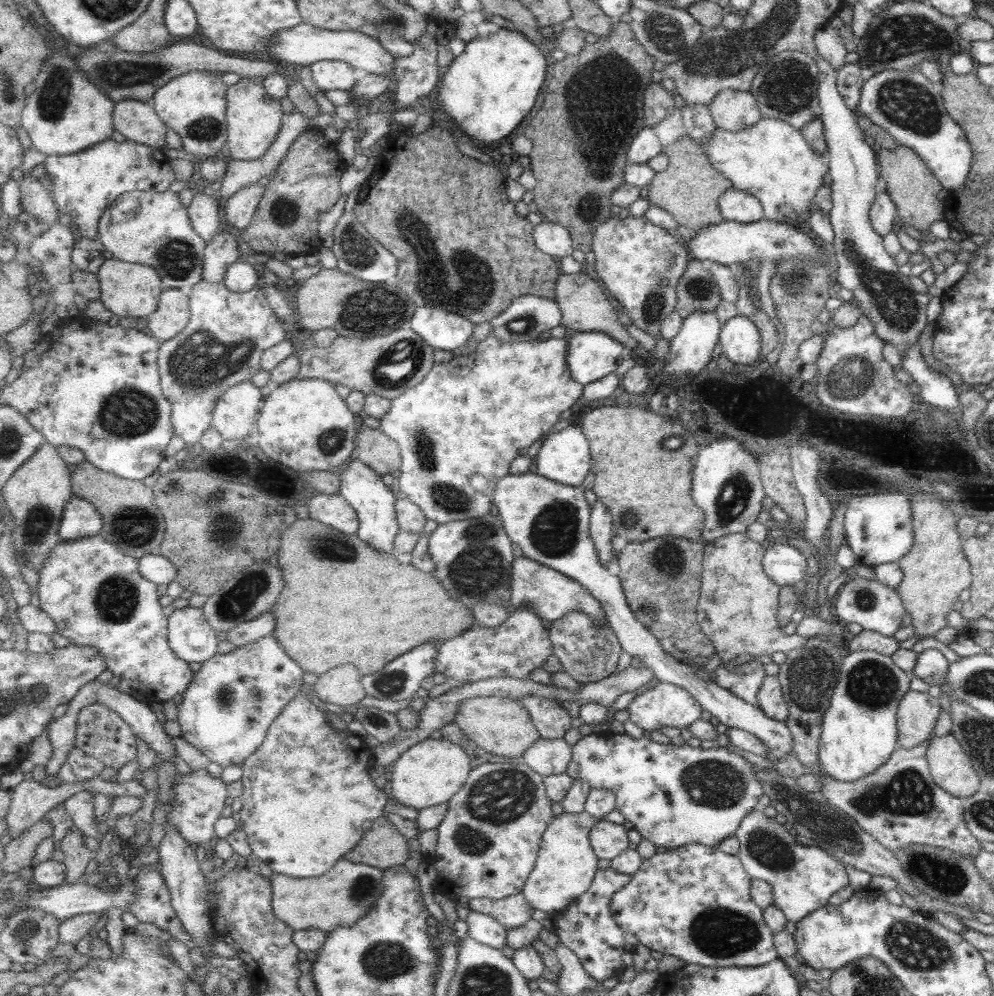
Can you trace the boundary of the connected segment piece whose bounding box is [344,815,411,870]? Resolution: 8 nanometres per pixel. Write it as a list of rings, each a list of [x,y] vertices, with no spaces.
[[[389,817],[377,818],[372,829],[361,839],[356,848],[344,858],[353,862],[369,863],[381,870],[408,861],[410,841],[397,829]]]

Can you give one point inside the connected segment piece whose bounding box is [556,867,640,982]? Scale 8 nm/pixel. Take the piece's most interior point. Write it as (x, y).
(587, 927)

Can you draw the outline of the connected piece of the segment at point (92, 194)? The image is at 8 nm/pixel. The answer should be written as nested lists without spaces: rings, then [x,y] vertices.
[[[113,138],[100,142],[97,145],[93,145],[92,147],[89,147],[88,149],[85,149],[84,151],[81,151],[80,153],[75,154],[68,154],[68,155],[49,155],[46,157],[46,159],[43,162],[43,166],[48,173],[48,176],[50,177],[50,189],[52,193],[54,194],[53,198],[56,201],[57,209],[65,214],[69,214],[70,218],[72,219],[72,222],[75,223],[78,228],[77,231],[80,232],[82,237],[87,237],[90,239],[97,239],[100,232],[100,220],[103,216],[103,213],[111,208],[111,205],[113,203],[116,203],[119,199],[122,198],[122,195],[128,192],[133,191],[157,191],[157,192],[165,192],[169,190],[171,186],[171,182],[175,180],[175,174],[173,173],[173,168],[171,168],[171,158],[165,154],[165,152],[162,151],[162,149],[159,149],[157,147],[147,146],[146,144],[137,142],[137,141],[131,141],[131,140],[125,140],[123,142],[119,142]]]

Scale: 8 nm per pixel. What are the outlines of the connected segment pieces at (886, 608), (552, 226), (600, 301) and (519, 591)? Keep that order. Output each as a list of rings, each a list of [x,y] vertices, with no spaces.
[[[851,574],[850,580],[845,581],[842,591],[837,594],[835,604],[828,610],[828,614],[843,624],[855,622],[865,630],[892,637],[899,630],[901,618],[905,616],[905,609],[895,589],[883,586],[875,578],[864,579]]]
[[[544,220],[535,226],[534,237],[537,246],[545,254],[556,258],[571,256],[574,253],[575,244],[569,229],[560,224]]]
[[[563,272],[557,278],[557,296],[564,314],[562,326],[575,331],[601,331],[624,343],[627,348],[637,348],[639,342],[629,334],[627,325],[619,320],[619,306],[616,300],[607,292],[601,281],[593,280],[587,274],[569,274]]]
[[[525,556],[517,557],[513,563],[512,604],[519,607],[529,605],[539,616],[550,622],[560,620],[565,614],[573,612],[573,609],[581,609],[589,613],[599,625],[603,625],[608,620],[601,608],[601,602],[589,592],[588,587],[553,567]]]

